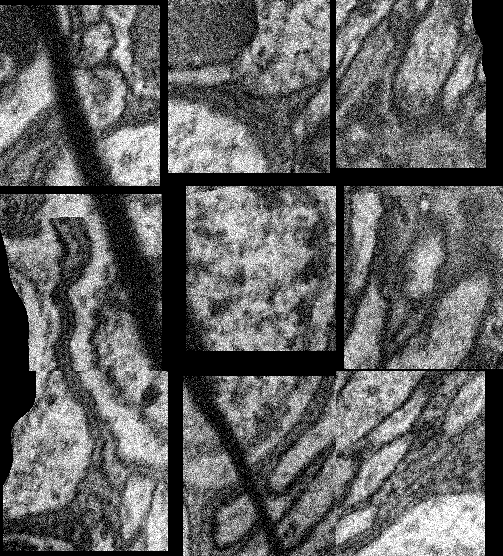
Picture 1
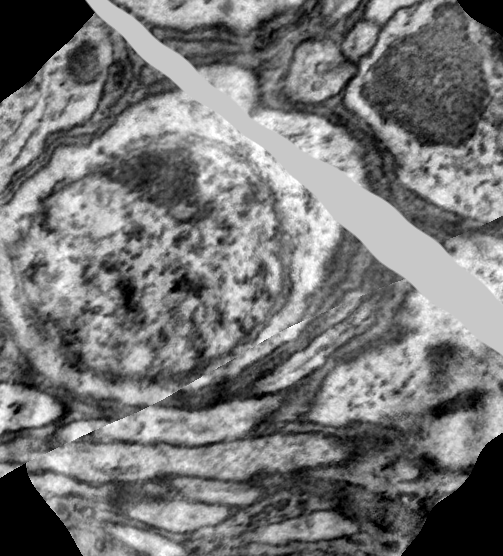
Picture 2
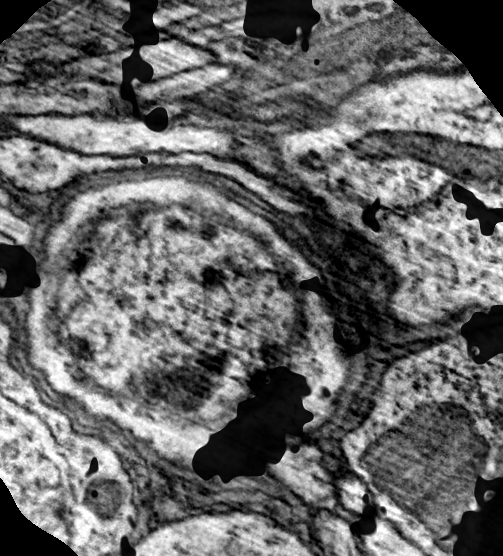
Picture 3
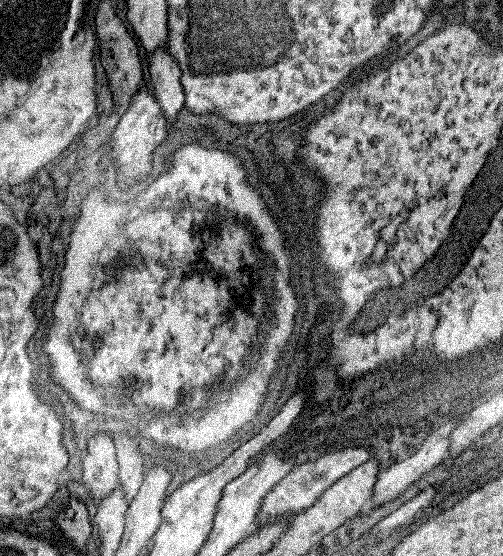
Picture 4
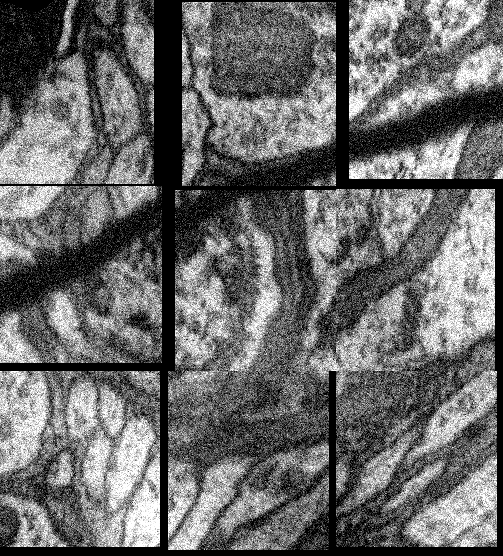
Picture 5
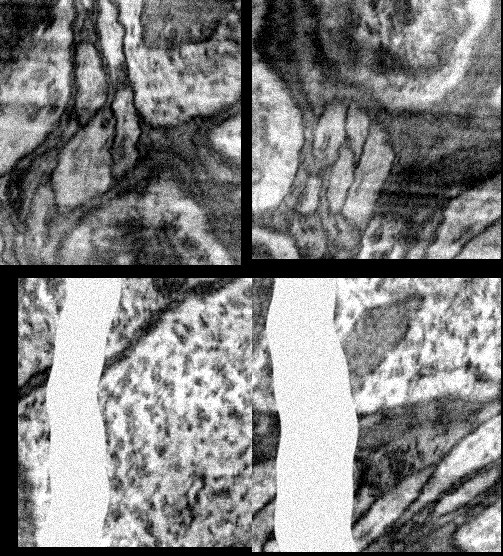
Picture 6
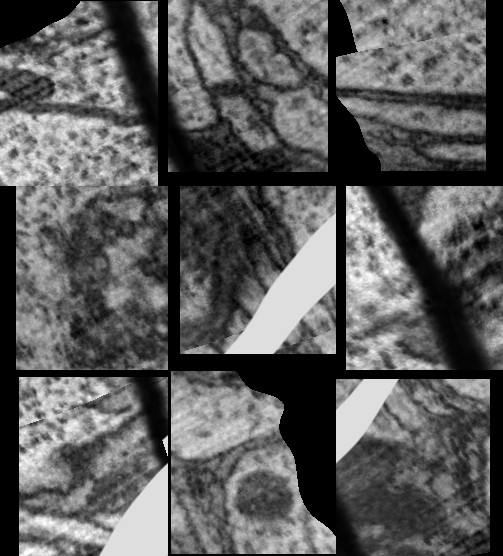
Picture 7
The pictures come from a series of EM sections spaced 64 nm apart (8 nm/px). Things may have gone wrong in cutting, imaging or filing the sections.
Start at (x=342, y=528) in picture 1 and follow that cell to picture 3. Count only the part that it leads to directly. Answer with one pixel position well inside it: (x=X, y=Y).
(x=158, y=19)

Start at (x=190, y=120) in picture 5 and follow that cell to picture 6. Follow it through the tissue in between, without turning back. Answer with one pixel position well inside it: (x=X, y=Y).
(x=127, y=118)

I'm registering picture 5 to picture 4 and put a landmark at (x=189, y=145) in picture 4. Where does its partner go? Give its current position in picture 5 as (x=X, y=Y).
(x=211, y=173)

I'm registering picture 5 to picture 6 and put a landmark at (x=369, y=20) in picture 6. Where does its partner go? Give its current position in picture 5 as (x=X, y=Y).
(x=115, y=275)

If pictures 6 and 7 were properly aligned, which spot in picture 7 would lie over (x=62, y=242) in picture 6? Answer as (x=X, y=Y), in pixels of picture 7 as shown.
(x=180, y=538)

